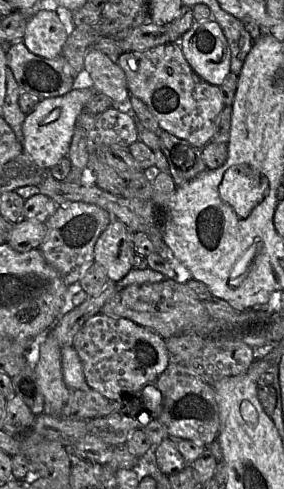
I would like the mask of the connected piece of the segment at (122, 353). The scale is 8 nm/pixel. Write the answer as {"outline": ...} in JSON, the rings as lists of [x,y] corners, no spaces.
{"outline":[[[97,314],[88,319],[78,331],[73,340],[89,387],[96,390],[109,400],[122,400],[132,395],[138,395],[149,384],[154,384],[170,363],[170,354],[166,347],[166,340],[158,333],[142,327],[133,321]]]}

